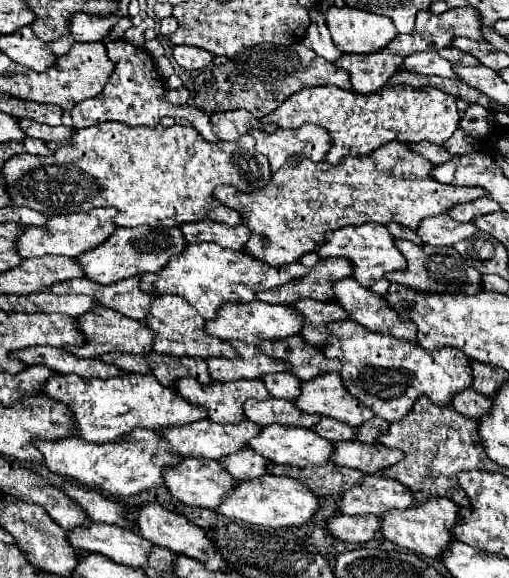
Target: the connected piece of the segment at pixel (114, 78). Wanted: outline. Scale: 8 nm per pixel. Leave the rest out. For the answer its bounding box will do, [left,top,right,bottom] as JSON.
[71,39,219,143]

